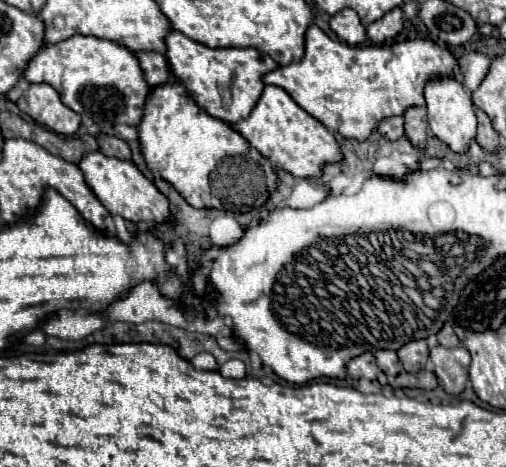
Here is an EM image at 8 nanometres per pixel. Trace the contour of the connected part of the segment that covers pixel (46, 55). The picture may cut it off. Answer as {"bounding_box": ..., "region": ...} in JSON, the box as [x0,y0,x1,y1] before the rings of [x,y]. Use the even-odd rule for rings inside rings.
{"bounding_box":[27,36,149,126],"region":[[[71,36],[59,44],[47,44],[27,66],[29,82],[45,82],[59,90],[63,104],[81,116],[93,118],[97,126],[129,124],[137,126],[143,118],[143,106],[149,94],[143,82],[139,58],[127,46],[97,36]]]}

